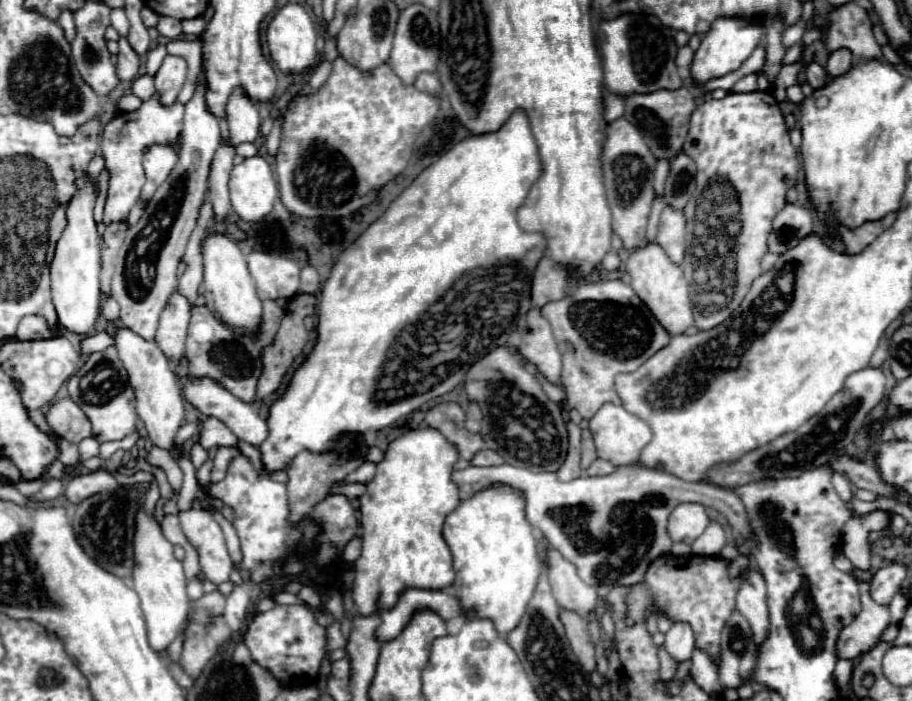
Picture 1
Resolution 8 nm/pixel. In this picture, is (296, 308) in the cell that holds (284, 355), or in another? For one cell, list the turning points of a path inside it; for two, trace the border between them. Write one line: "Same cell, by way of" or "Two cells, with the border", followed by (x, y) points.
Same cell, by way of (292, 332)

